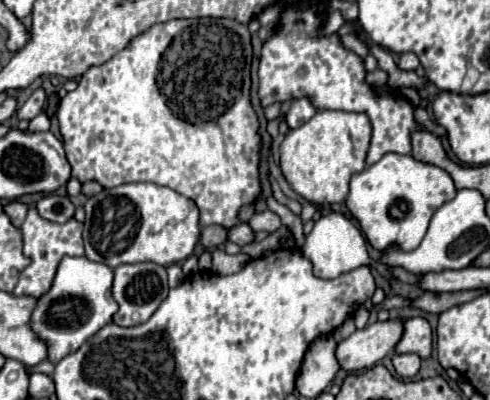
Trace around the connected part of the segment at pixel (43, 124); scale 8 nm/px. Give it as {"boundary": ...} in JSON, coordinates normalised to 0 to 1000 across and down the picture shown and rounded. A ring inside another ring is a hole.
{"boundary":[[[88,278],[59,305],[59,330],[92,330],[102,325],[102,295]]]}

